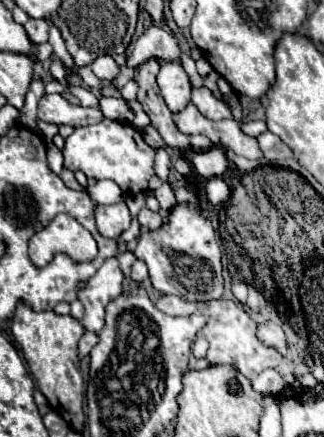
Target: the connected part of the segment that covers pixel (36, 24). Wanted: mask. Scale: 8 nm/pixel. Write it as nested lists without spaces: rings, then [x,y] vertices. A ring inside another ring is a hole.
[[[28,18],[28,22],[24,24],[24,28],[26,28],[26,34],[28,34],[30,42],[42,44],[42,42],[48,40],[48,24],[46,24],[46,20]]]

